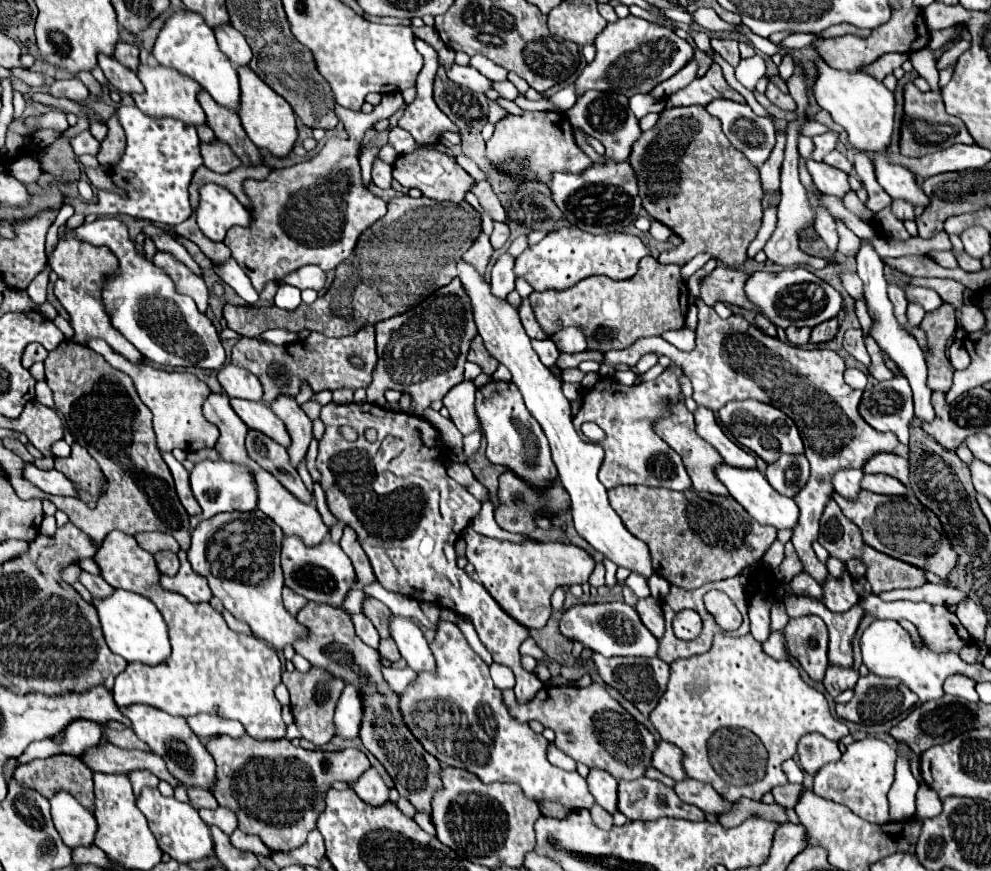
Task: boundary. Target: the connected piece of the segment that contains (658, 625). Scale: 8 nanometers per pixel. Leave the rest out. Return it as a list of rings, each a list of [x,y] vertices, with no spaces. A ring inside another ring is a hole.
[[[648,596],[644,600],[638,600],[636,604],[636,612],[640,614],[640,620],[646,624],[646,628],[656,636],[662,638],[666,624],[664,624],[664,614],[662,614],[662,604],[660,600]]]

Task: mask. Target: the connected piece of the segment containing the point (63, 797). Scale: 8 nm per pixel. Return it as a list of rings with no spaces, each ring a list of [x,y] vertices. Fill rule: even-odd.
[[[58,792],[50,804],[54,826],[66,846],[78,848],[94,844],[98,824],[96,818],[86,808],[82,808],[80,802],[76,802],[68,792]]]

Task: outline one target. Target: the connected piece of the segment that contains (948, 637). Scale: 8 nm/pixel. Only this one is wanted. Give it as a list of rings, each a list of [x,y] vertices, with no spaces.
[[[870,594],[866,598],[860,598],[860,608],[864,610],[864,614],[868,616],[874,616],[876,620],[910,620],[918,630],[920,630],[920,636],[922,640],[926,642],[926,646],[932,650],[932,652],[954,652],[954,654],[960,654],[962,648],[974,644],[972,638],[960,638],[956,626],[950,622],[950,610],[946,606],[932,606],[928,602],[910,602],[910,600],[896,600],[896,602],[882,602],[878,596]]]

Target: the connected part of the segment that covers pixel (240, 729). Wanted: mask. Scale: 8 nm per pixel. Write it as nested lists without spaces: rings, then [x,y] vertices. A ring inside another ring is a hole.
[[[196,714],[196,716],[188,716],[186,718],[188,726],[192,728],[192,732],[196,736],[218,736],[218,734],[230,734],[232,738],[240,738],[246,734],[244,726],[234,722],[234,720],[226,720],[226,718],[218,718],[218,716],[210,716],[210,714]]]

